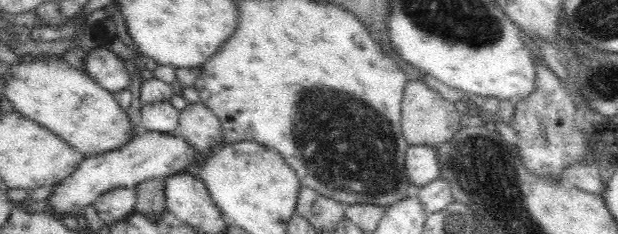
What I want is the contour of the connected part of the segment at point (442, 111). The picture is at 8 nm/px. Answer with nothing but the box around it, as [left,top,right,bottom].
[401,80,461,146]

